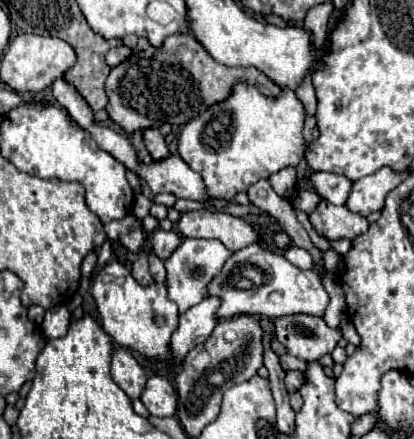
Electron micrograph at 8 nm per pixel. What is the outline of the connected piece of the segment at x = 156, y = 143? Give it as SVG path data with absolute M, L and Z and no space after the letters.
M146 128L146 130L142 132L142 136L144 136L144 144L146 144L146 148L148 148L148 152L152 154L154 160L166 158L166 156L170 154L170 152L168 152L168 146L166 146L166 142L164 142L164 136L160 134L158 128Z

